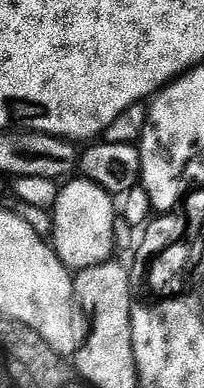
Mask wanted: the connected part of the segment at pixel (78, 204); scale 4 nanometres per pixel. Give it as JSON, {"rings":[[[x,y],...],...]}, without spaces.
{"rings":[[[70,180],[70,185],[62,184],[57,194],[57,202],[52,207],[53,237],[51,248],[57,258],[70,271],[80,271],[95,267],[114,256],[113,232],[118,214],[113,213],[114,198],[103,187],[93,181]]]}

